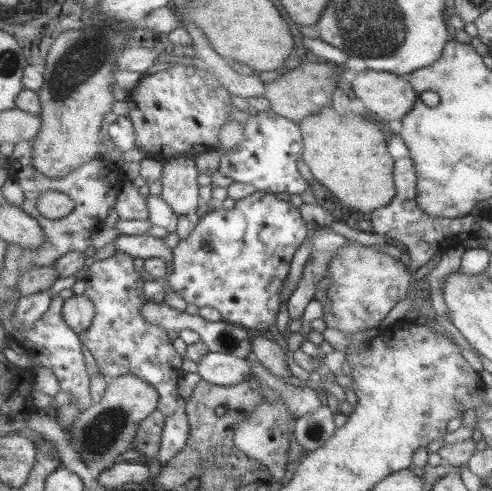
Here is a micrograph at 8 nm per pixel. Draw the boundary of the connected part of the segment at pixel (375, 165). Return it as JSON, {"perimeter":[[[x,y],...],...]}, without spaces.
{"perimeter":[[[326,107],[304,117],[299,124],[303,146],[301,159],[313,177],[325,189],[329,189],[341,204],[351,209],[354,215],[369,213],[388,204],[394,197],[394,159],[389,157],[385,136],[373,120],[366,120],[366,116],[348,118]]]}

